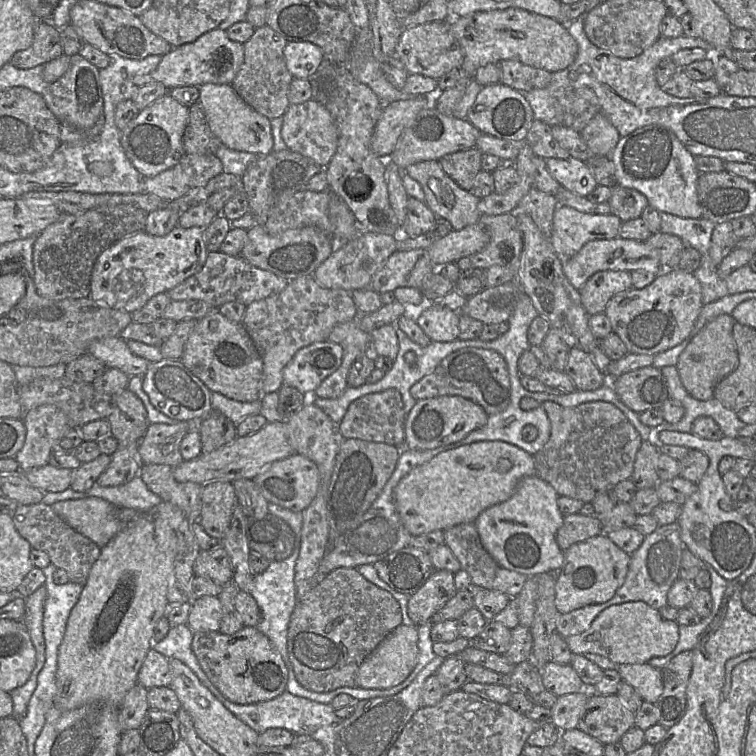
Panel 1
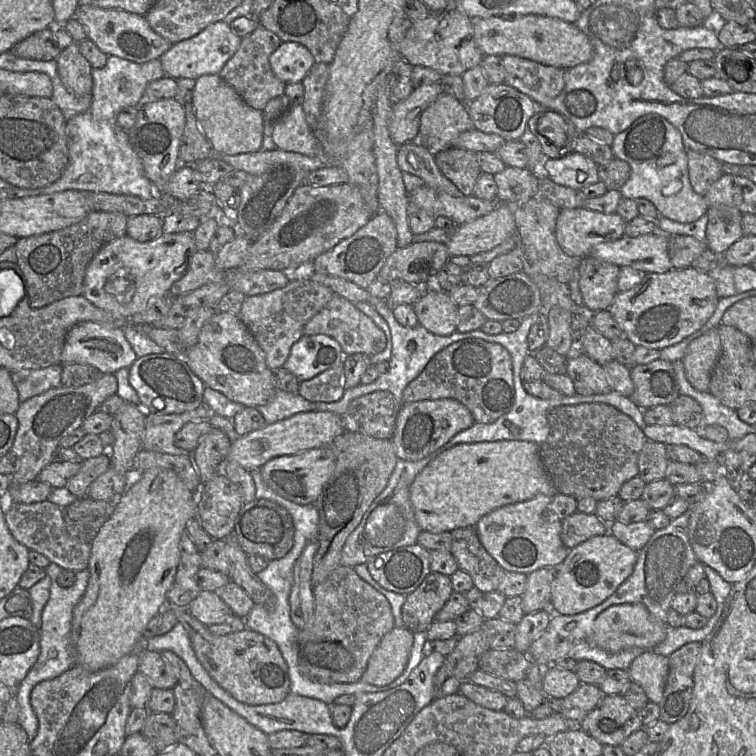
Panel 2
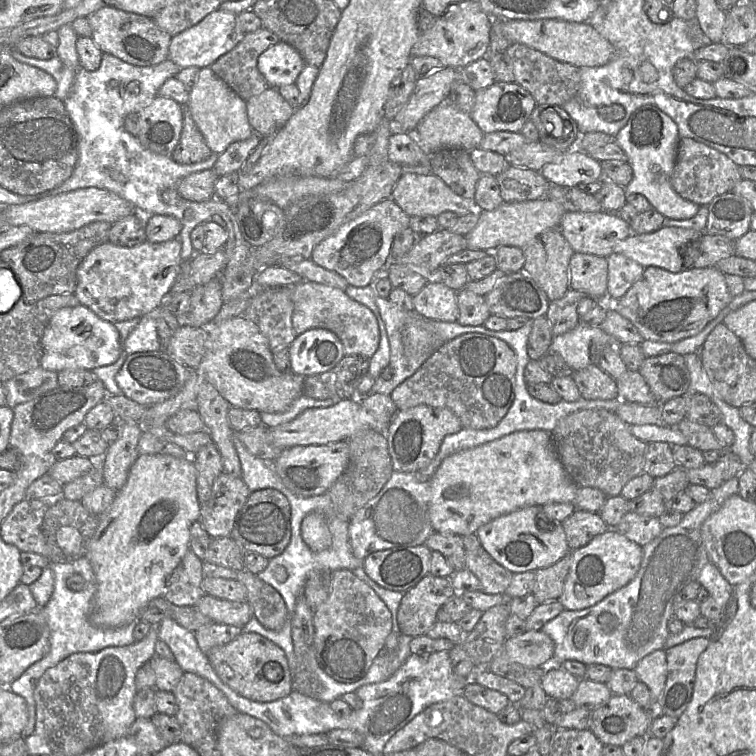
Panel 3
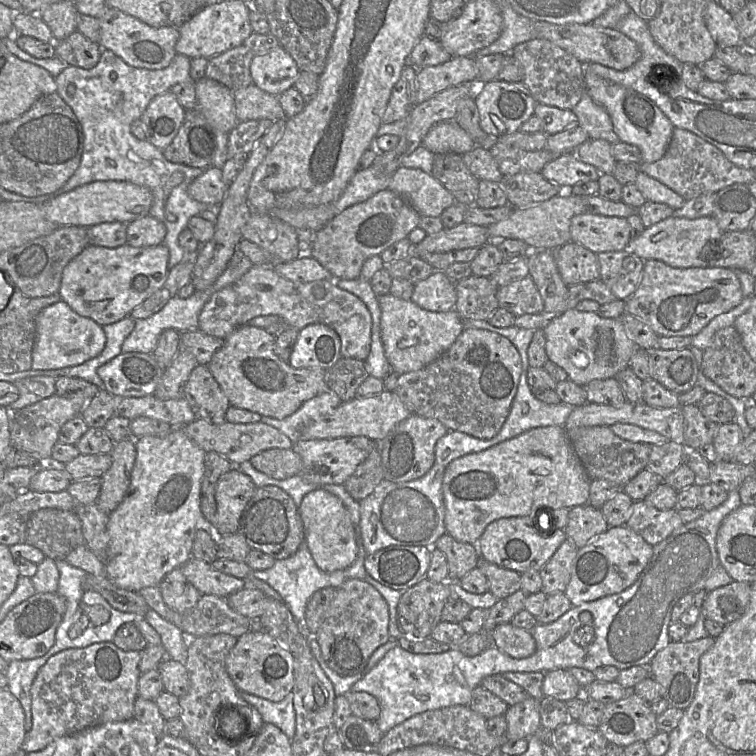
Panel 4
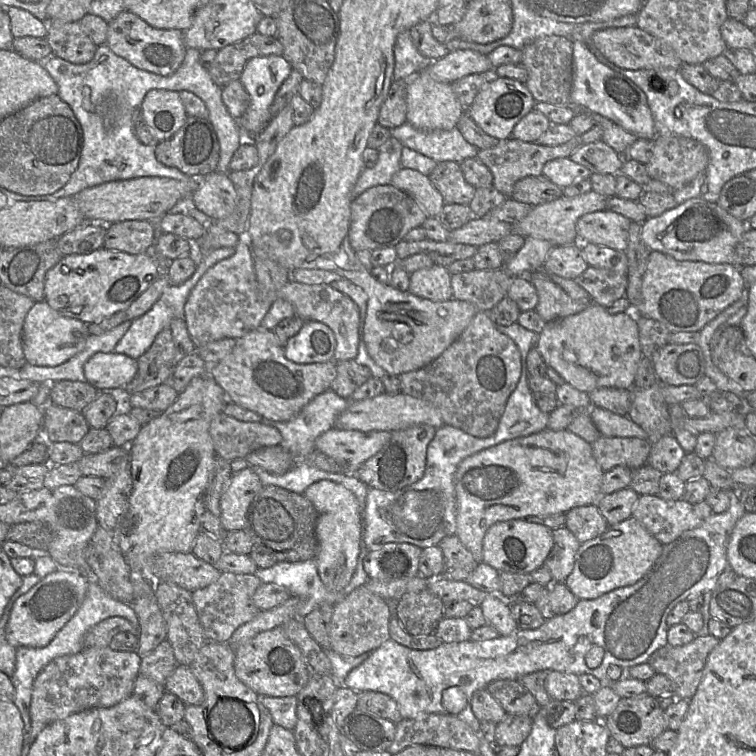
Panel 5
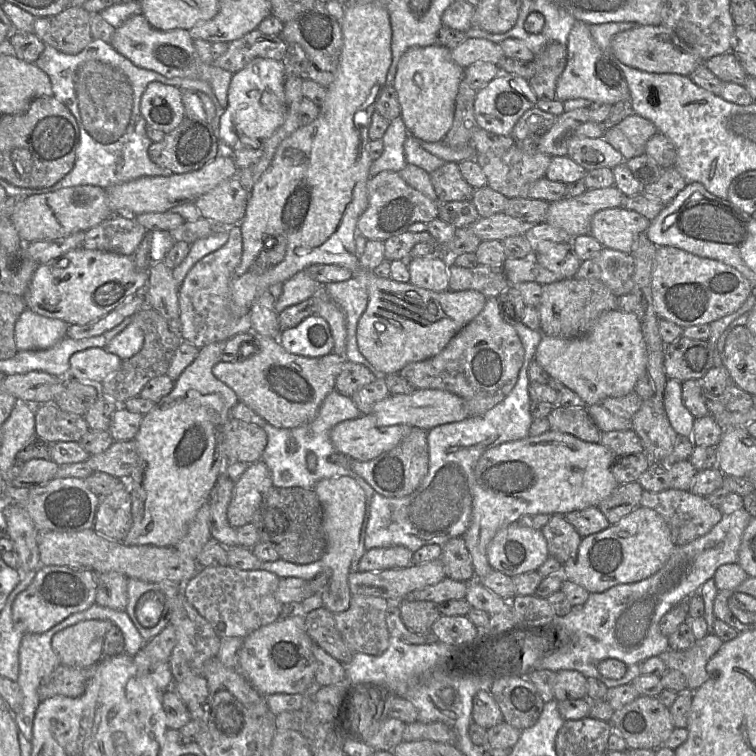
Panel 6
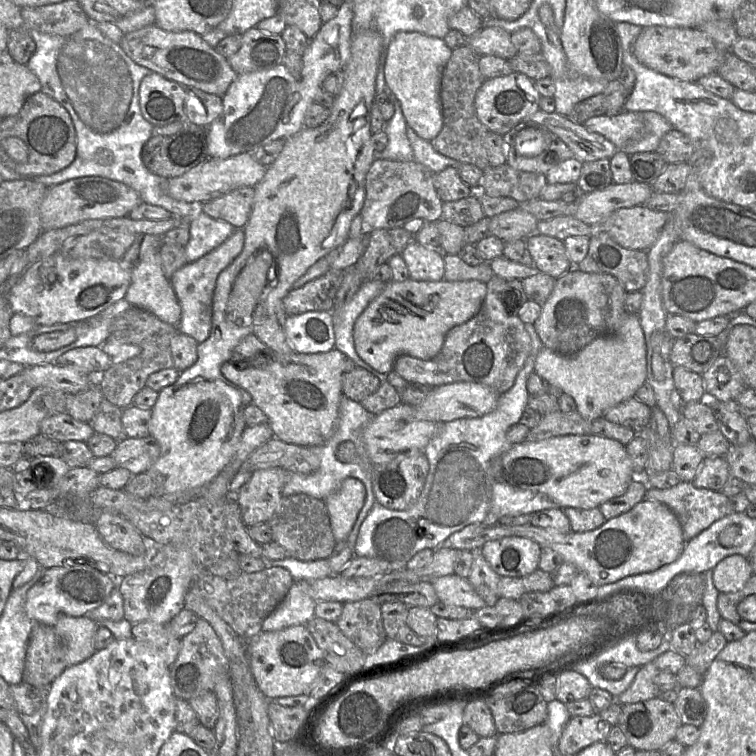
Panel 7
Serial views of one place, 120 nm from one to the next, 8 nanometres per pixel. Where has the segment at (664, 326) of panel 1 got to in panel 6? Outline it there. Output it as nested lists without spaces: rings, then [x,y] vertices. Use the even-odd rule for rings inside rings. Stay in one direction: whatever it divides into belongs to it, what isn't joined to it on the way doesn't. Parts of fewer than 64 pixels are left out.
[[[670,246],[658,247],[652,272],[652,298],[657,316],[682,328],[710,324],[736,311],[753,293],[751,283],[736,268]]]

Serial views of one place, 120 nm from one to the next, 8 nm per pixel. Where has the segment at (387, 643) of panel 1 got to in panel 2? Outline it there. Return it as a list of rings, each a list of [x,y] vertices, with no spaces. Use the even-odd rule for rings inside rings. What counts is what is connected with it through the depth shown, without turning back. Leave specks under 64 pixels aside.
[[[394,627],[375,648],[360,680],[374,686],[393,682],[403,673],[413,642],[414,635],[409,629]]]

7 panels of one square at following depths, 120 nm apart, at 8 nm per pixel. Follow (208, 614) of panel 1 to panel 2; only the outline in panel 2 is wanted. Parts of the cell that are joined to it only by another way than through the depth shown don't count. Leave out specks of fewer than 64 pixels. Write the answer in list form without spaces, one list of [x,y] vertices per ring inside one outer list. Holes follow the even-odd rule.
[[[200,591],[187,607],[188,612],[205,626],[222,624],[233,616],[216,592]]]

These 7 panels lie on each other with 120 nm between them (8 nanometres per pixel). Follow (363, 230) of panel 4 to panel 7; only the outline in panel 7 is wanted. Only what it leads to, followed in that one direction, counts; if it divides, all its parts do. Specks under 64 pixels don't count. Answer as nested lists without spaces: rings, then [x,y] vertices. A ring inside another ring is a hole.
[[[376,158],[366,175],[366,195],[360,212],[366,233],[375,229],[403,228],[407,222],[417,218],[425,222],[437,222],[442,219],[443,202],[434,187],[434,174],[436,173],[414,160],[401,162]]]

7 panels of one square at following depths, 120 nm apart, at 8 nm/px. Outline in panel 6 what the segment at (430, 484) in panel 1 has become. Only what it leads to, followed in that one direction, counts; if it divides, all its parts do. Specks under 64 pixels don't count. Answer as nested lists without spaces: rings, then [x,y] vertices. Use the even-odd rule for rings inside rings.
[[[547,431],[537,436],[503,443],[487,450],[478,460],[472,473],[472,515],[463,535],[470,553],[476,579],[488,575],[492,567],[488,562],[487,548],[496,533],[504,526],[517,522],[524,515],[563,515],[598,506],[619,486],[611,467],[616,456],[601,443],[590,443],[566,433]]]

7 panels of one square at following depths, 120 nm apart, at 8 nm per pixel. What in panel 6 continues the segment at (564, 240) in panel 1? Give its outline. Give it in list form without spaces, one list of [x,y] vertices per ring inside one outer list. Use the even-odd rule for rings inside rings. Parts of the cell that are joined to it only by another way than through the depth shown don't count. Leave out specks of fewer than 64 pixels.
[[[608,208],[596,212],[590,223],[590,234],[603,246],[631,253],[636,240],[645,234],[650,220],[638,212],[623,208]]]

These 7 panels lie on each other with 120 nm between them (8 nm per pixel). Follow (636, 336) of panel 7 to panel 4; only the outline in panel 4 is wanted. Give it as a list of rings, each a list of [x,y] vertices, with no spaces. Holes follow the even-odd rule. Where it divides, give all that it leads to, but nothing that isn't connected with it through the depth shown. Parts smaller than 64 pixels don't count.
[[[568,309],[549,316],[543,329],[548,360],[564,369],[568,379],[580,386],[592,380],[614,378],[628,367],[631,355],[637,348],[620,319],[603,318],[595,312]]]

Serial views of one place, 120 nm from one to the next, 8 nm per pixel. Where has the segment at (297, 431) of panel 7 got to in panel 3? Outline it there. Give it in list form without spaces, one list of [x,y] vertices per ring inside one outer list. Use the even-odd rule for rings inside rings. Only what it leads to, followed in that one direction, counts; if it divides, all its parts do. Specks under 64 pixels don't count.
[[[242,316],[225,319],[209,326],[205,353],[195,370],[211,383],[234,408],[280,413],[303,394],[305,376],[283,373],[274,363],[267,338],[256,324]]]

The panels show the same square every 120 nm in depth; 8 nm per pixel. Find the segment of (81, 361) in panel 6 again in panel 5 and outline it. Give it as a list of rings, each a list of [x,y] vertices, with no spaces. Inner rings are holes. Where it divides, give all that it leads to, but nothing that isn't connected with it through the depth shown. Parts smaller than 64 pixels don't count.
[[[98,352],[84,364],[84,375],[89,384],[99,391],[117,392],[119,396],[123,396],[124,387],[132,380],[136,371],[136,359],[115,352]]]

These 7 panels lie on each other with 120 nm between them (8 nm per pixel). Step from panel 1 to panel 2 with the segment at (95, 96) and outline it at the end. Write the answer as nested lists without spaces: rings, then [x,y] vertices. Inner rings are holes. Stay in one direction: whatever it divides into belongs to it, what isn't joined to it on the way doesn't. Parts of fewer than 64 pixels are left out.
[[[78,42],[63,49],[56,61],[59,77],[68,92],[76,96],[91,94],[93,67],[81,54]]]

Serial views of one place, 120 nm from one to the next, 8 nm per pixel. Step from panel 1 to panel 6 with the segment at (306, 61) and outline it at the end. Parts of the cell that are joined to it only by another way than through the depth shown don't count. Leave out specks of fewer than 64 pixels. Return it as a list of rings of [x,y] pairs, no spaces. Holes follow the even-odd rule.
[[[255,58],[232,75],[228,104],[220,117],[218,139],[234,148],[245,142],[262,142],[284,122],[287,113],[285,67],[282,60]]]

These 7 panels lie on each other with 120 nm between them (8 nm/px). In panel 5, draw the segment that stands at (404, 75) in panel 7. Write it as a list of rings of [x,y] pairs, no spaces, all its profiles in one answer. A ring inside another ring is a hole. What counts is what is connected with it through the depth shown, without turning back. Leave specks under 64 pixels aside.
[[[425,70],[408,81],[407,122],[421,130],[451,130],[466,108],[458,100],[452,83],[433,79]]]

